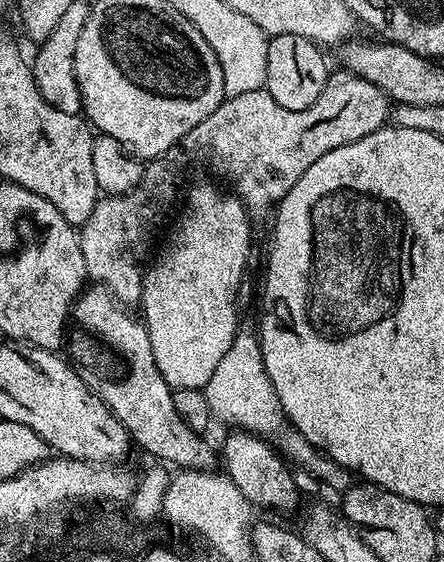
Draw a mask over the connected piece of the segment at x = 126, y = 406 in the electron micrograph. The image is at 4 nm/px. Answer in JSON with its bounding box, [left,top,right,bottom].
[66,287,218,470]

